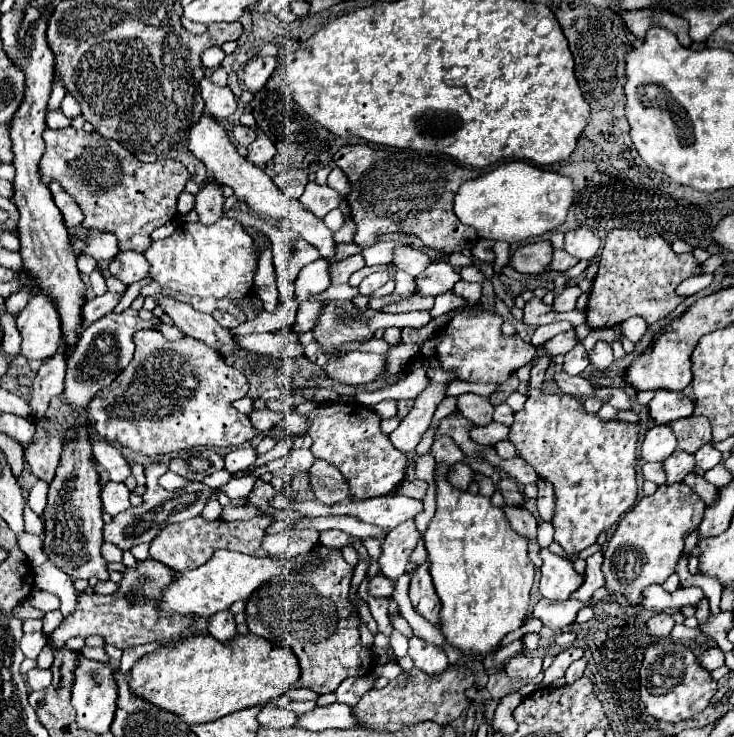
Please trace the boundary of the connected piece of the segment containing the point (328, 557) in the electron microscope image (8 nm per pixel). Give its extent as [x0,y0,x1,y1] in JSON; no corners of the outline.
[245,546,375,694]

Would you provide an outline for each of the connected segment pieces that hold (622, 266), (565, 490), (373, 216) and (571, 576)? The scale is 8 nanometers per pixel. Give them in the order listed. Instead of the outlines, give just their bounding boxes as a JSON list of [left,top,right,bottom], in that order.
[[585,230,703,328],[509,356,639,554],[333,144,481,254],[541,548,583,600]]

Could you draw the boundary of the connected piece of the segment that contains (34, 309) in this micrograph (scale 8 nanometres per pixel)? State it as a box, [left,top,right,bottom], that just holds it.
[17,294,61,360]

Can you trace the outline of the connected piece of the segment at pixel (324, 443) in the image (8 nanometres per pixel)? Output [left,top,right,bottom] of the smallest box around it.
[303,402,409,500]

